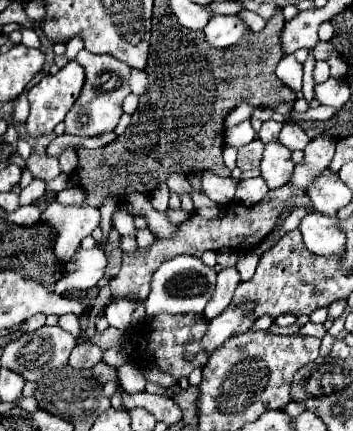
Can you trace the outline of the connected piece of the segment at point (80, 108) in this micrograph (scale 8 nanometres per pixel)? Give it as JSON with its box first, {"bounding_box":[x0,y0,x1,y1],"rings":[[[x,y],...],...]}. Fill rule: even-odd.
{"bounding_box":[64,49,130,137],"rings":[[[82,49],[76,55],[76,61],[86,69],[86,81],[84,81],[84,89],[82,89],[78,101],[74,101],[72,109],[68,111],[68,115],[64,119],[66,133],[94,137],[94,135],[102,135],[106,131],[114,131],[114,127],[118,125],[118,119],[122,115],[122,101],[130,93],[128,65],[110,55],[94,55],[86,49]]]}

